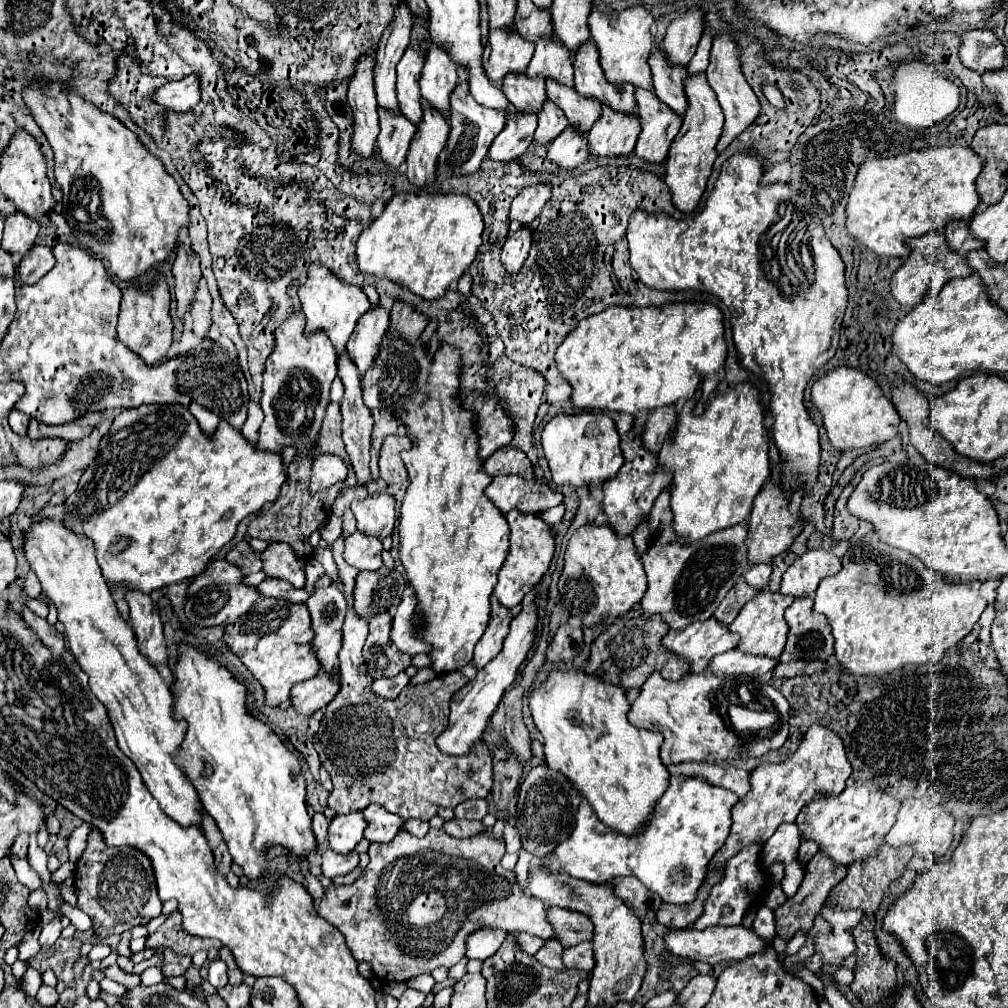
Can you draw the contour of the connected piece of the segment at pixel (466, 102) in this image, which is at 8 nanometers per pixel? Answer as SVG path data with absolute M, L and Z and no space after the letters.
M460 81L458 87L454 89L452 97L450 97L450 137L448 137L448 145L446 145L446 153L450 157L446 157L446 163L450 165L450 169L454 171L454 175L472 175L474 171L480 169L480 163L484 159L484 155L490 149L490 143L496 139L496 135L502 131L506 117L502 111L496 109L486 109L482 105L478 105L470 93L468 93L468 83Z

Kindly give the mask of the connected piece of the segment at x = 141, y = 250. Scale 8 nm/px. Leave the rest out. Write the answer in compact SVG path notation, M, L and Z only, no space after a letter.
M32 85L24 91L24 101L52 145L54 175L64 193L62 217L72 227L76 241L94 257L106 257L110 273L126 283L170 261L178 247L180 229L190 227L190 215L178 183L164 169L162 161L156 159L116 117L102 113L92 103L70 93L64 85Z

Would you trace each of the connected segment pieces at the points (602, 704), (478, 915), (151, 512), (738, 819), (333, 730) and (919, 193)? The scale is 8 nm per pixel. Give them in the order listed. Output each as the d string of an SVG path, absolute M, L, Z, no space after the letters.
M552 671L546 683L530 693L530 711L538 731L544 737L544 755L548 767L562 771L572 781L582 797L588 799L602 823L614 827L626 837L634 837L646 829L650 815L654 815L658 799L670 785L670 773L660 761L662 735L632 727L626 719L628 709L630 703L622 687L602 683L600 679L588 677L582 671Z
M400 829L390 843L370 845L370 865L354 885L332 885L326 889L318 913L344 935L346 945L358 963L370 963L374 973L388 981L408 981L420 973L432 973L436 967L450 969L464 957L466 935L482 927L496 927L508 933L526 931L542 939L552 939L554 933L546 921L544 903L530 893L520 891L516 875L502 869L500 859L504 853L504 843L494 839L492 831L456 839L442 829L430 829L424 837L414 837L406 829Z
M140 405L140 407L132 407L132 409L122 409L120 415L116 415L110 431L102 437L100 451L98 451L94 463L82 473L80 483L78 483L78 491L72 493L72 501L68 505L68 513L66 513L62 523L72 533L94 537L98 559L100 559L100 563L104 563L104 579L112 591L116 587L120 587L120 589L138 589L142 593L152 593L152 591L168 587L172 583L192 579L202 569L206 569L210 559L234 537L236 525L244 517L258 513L264 503L276 501L284 481L286 481L286 471L282 465L282 457L278 453L270 453L270 451L256 451L254 445L246 443L246 439L240 435L240 431L234 431L226 421L220 423L214 439L208 439L200 431L198 421L194 419L194 415L186 407L182 407L182 405Z
M812 725L804 733L798 751L790 759L786 759L784 763L758 765L750 777L750 783L752 783L750 793L744 799L740 799L732 809L734 823L732 823L730 837L726 839L724 847L714 855L714 859L710 863L708 877L706 877L704 885L700 887L698 897L688 905L664 903L658 909L656 919L662 925L672 927L672 929L692 927L692 923L702 915L704 903L706 903L712 887L722 879L722 871L724 871L728 859L732 859L738 851L742 851L742 847L748 847L750 843L766 845L766 841L774 835L774 831L782 823L794 823L798 817L798 811L802 807L806 807L806 803L810 803L810 799L814 799L816 795L840 795L846 787L846 779L850 777L850 773L852 773L852 767L846 759L842 739L822 725Z
M342 537L336 539L332 549L346 589L348 613L342 627L344 645L340 651L338 671L340 691L328 703L320 729L314 737L314 747L334 785L328 795L328 807L336 813L352 813L364 809L368 803L378 803L386 811L392 811L404 819L416 817L420 821L428 821L436 815L438 805L454 809L464 799L486 797L492 787L490 749L484 743L476 743L468 755L450 757L444 755L434 743L434 739L446 729L452 693L464 687L468 679L460 671L452 671L438 675L428 683L404 687L396 699L382 699L372 693L372 679L362 659L368 623L352 609L352 589L358 569L344 561Z
M936 147L874 159L858 167L846 205L846 231L876 255L906 257L904 239L942 231L950 221L970 219L980 203L974 181L982 159L970 147Z

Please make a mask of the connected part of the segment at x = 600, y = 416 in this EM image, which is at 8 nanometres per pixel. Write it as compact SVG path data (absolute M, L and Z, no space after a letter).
M582 411L578 415L554 417L542 431L542 449L554 483L570 485L572 489L604 485L608 479L614 479L618 469L624 465L614 419L602 411Z

